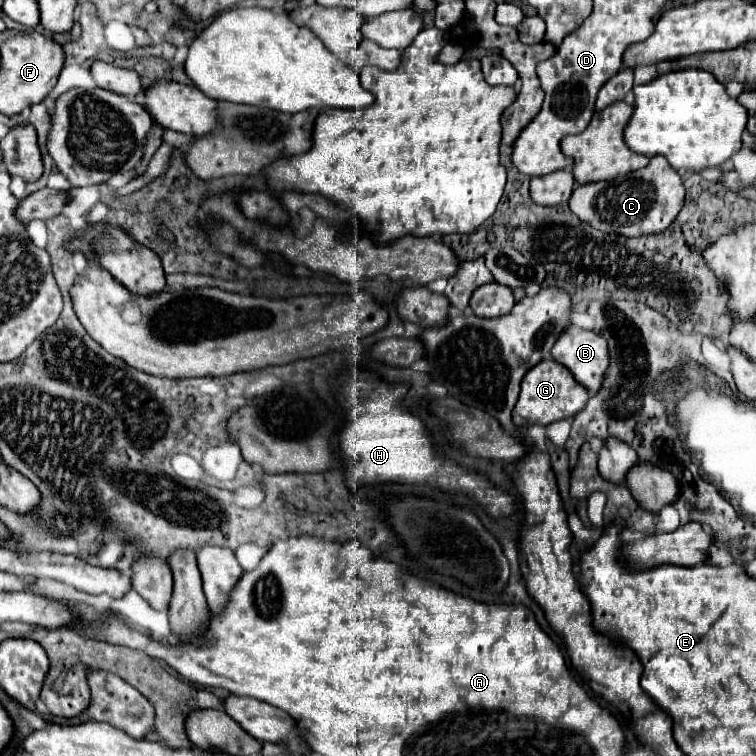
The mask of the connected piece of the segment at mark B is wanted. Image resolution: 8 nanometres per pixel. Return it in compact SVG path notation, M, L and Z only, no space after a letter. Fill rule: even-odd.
M570 325L552 347L552 357L570 369L570 373L596 393L608 371L608 343L594 331Z

